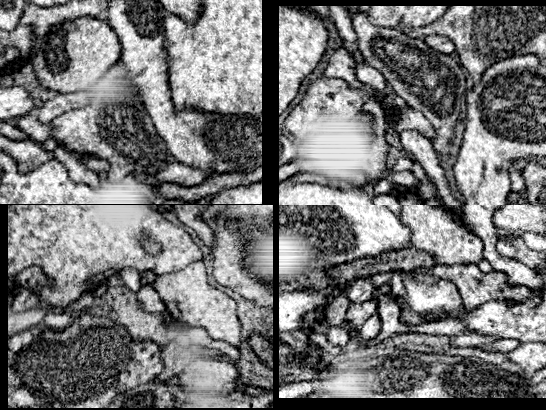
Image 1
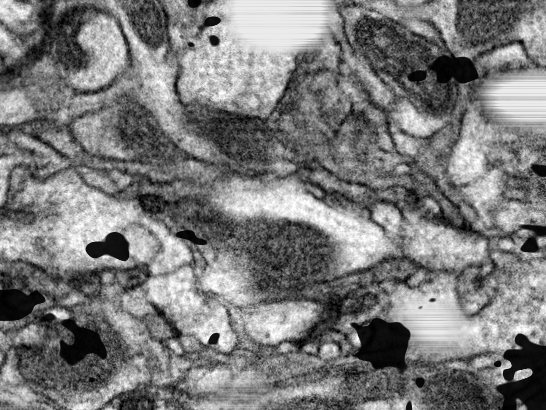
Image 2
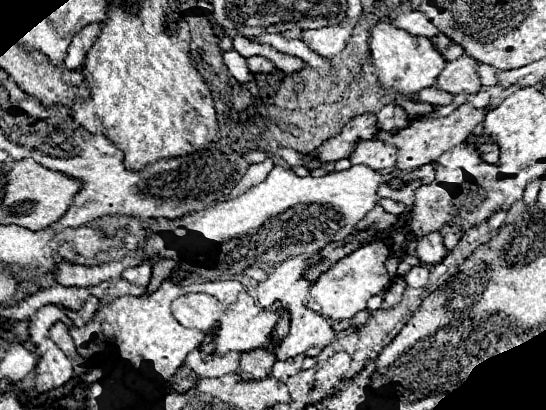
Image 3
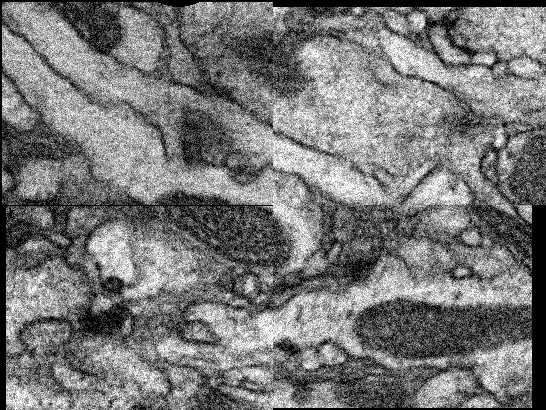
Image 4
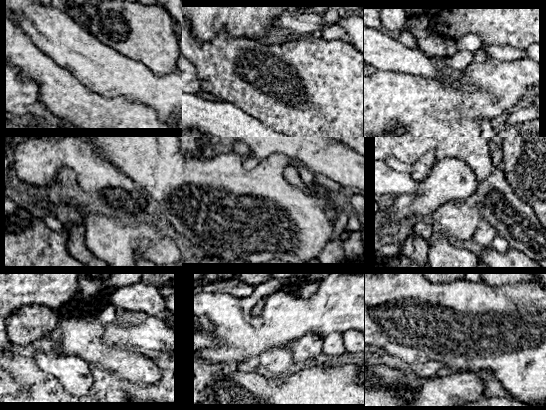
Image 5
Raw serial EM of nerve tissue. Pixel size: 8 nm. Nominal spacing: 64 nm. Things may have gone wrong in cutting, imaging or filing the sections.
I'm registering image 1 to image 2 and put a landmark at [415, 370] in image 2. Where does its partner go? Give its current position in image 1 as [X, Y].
[426, 360]

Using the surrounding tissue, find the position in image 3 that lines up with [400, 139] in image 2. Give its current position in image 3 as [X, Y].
[327, 67]

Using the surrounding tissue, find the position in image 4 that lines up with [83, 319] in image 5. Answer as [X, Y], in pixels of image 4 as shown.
[102, 334]

